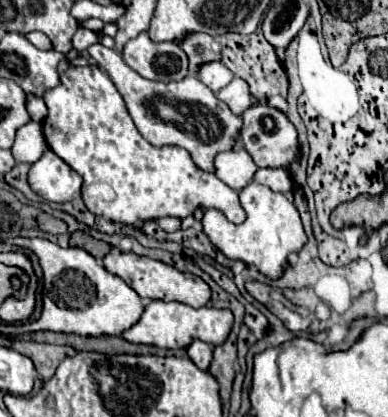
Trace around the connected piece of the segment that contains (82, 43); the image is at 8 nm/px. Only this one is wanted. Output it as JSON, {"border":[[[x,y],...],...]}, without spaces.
{"border":[[[79,27],[77,33],[73,35],[73,47],[77,51],[85,51],[89,45],[93,45],[97,41],[99,41],[99,33],[95,33],[91,29],[85,29],[85,27]]]}

